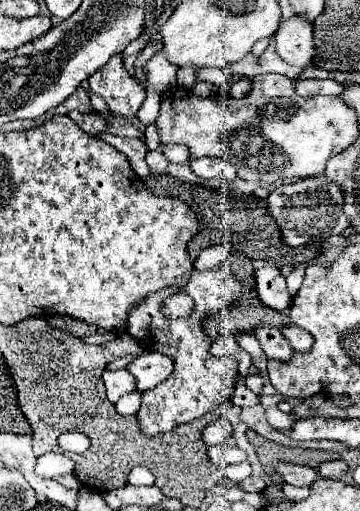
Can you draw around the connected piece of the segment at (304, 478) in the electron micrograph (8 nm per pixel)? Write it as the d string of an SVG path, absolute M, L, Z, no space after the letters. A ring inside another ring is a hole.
M280 462L280 466L276 466L276 472L284 478L286 484L292 484L292 486L310 486L318 478L314 468L296 466L288 462Z

